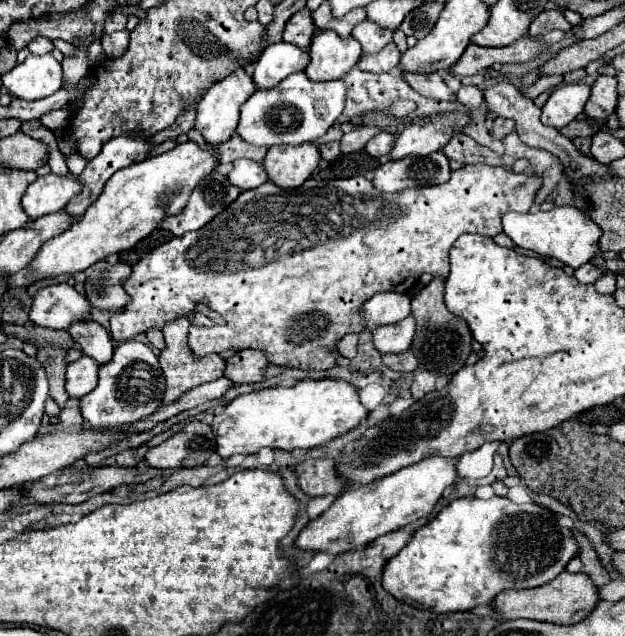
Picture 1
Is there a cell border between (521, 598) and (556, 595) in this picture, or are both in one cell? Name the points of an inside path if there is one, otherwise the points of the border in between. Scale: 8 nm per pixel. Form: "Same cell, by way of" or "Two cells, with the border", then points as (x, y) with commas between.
Same cell, by way of (539, 600)

